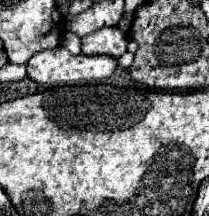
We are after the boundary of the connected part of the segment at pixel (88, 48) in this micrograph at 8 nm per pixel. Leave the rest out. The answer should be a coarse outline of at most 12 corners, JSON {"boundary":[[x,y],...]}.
{"boundary":[[100,28],[82,38],[84,54],[120,58],[130,36],[120,28]]}

